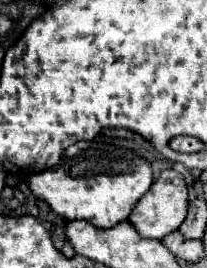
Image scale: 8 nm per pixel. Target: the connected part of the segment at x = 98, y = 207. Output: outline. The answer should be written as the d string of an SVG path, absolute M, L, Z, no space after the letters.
M98 141L74 143L66 149L56 167L28 179L32 193L38 199L42 197L58 215L68 221L84 219L98 229L110 229L120 221L126 221L134 205L150 189L152 181L150 163L136 151Z

